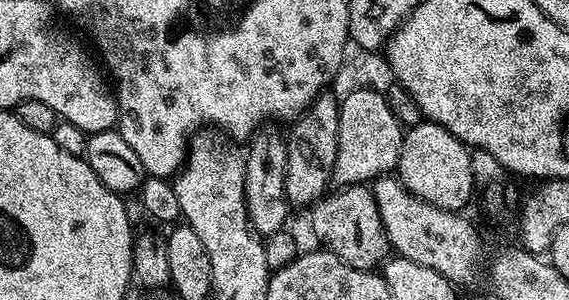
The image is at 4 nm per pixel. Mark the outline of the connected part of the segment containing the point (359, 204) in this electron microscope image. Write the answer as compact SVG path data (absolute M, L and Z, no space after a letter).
M365 184L338 187L309 206L310 229L321 248L335 253L344 263L357 269L377 270L391 252L380 211L374 202L373 188Z

